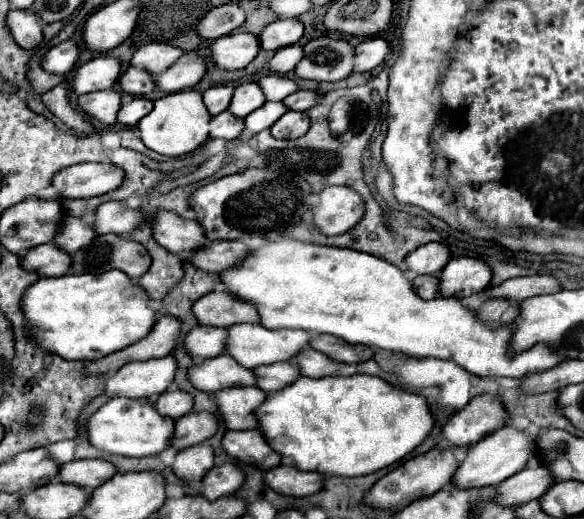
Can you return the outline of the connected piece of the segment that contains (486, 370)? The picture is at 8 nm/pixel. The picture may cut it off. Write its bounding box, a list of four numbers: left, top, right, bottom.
[219,238,563,378]

